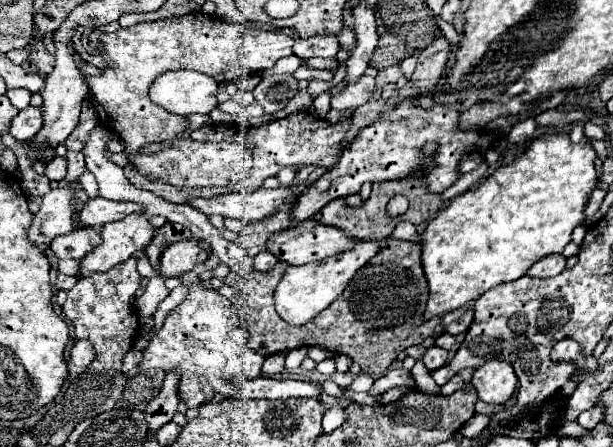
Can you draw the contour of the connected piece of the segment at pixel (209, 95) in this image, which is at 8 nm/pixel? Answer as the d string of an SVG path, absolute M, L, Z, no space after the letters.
M172 70L172 72L160 74L152 82L152 86L150 86L150 100L156 102L158 106L162 106L164 110L168 110L172 114L180 114L180 116L190 116L194 112L210 114L210 110L214 110L218 106L216 90L218 90L218 82L214 78L202 74L202 72Z

